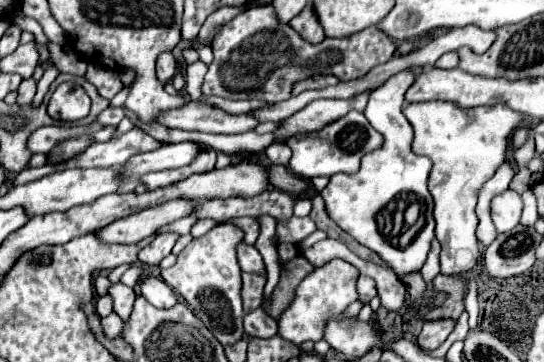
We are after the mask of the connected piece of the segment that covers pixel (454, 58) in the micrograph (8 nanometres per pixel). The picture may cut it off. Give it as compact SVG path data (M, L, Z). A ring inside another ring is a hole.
M449 52L447 56L441 56L437 62L435 62L437 68L443 68L443 70L451 70L455 66L459 66L459 54L457 52Z

